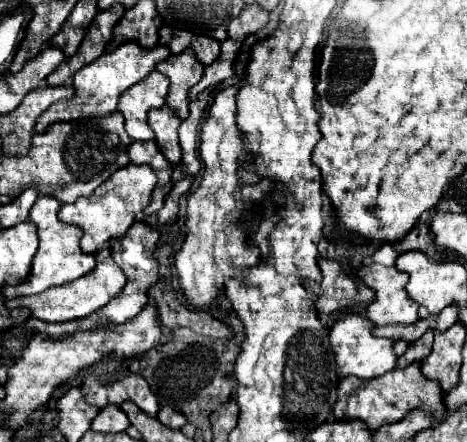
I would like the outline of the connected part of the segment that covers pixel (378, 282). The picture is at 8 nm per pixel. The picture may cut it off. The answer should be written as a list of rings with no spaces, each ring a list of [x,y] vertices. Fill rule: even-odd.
[[[369,264],[359,270],[359,278],[375,290],[375,300],[367,306],[373,324],[413,324],[419,320],[419,304],[411,300],[405,290],[405,284],[409,282],[407,272],[401,272],[395,266],[385,268],[381,264]]]

